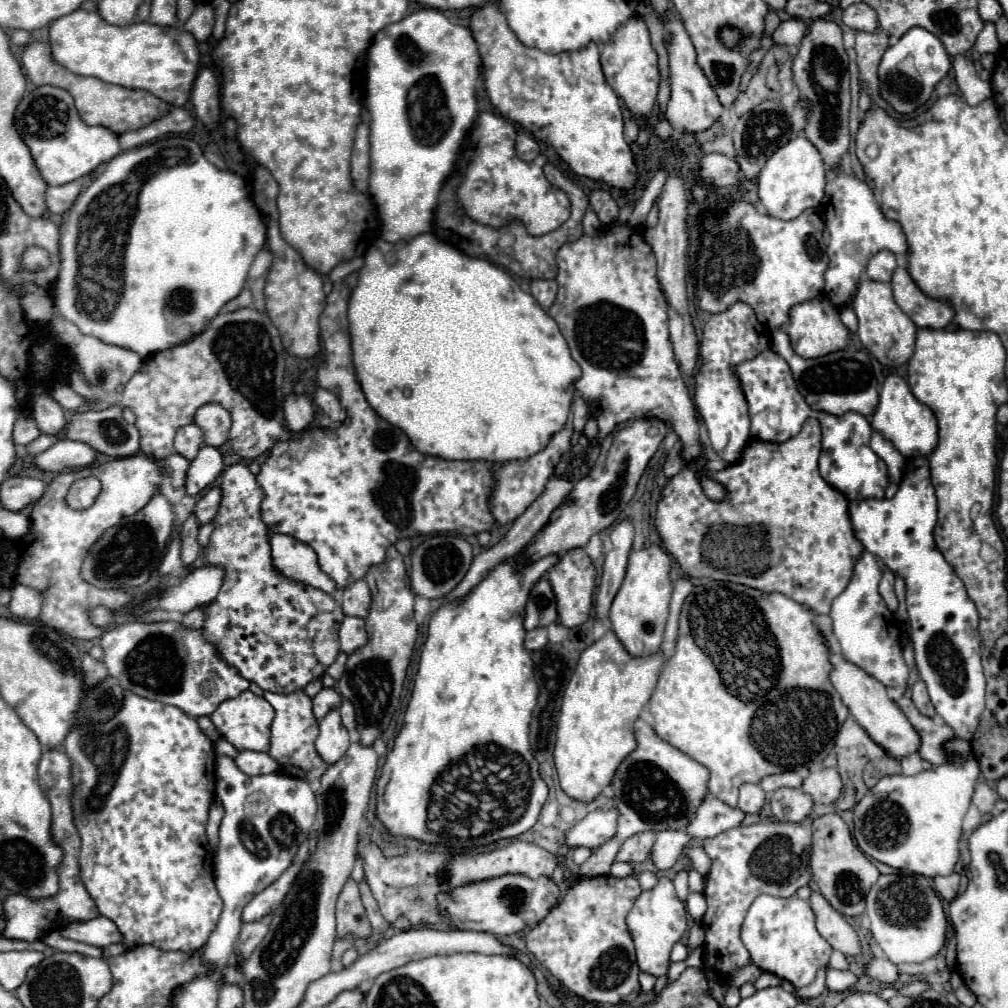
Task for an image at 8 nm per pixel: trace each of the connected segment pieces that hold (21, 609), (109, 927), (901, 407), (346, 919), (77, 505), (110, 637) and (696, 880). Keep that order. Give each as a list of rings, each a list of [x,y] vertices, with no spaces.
[[[23,584],[13,586],[13,598],[9,602],[9,610],[13,616],[35,620],[41,614],[41,606],[43,606],[43,598],[39,590]]]
[[[97,916],[91,920],[67,922],[59,932],[65,938],[71,938],[71,940],[77,940],[83,944],[91,944],[91,946],[99,946],[99,948],[109,946],[113,942],[121,942],[119,930],[105,916]]]
[[[891,374],[885,378],[881,394],[879,394],[879,406],[873,412],[871,426],[881,432],[893,446],[905,456],[905,458],[915,458],[915,456],[929,456],[937,448],[937,420],[931,408],[915,400],[915,396],[909,390],[909,384],[897,376]]]
[[[353,878],[347,880],[337,900],[337,936],[341,938],[349,932],[353,934],[353,938],[365,938],[371,932],[371,924],[365,916],[365,910],[359,898],[357,882]]]
[[[93,476],[81,478],[81,480],[77,480],[77,482],[69,488],[69,494],[67,494],[65,502],[67,502],[69,508],[85,510],[85,508],[93,506],[93,502],[95,502],[95,498],[99,496],[99,492],[101,492],[99,480],[95,480]]]
[[[125,622],[121,626],[115,626],[113,630],[107,630],[101,636],[101,648],[105,652],[103,664],[107,666],[111,678],[115,678],[119,682],[121,688],[135,692],[137,696],[149,698],[149,700],[157,700],[161,704],[171,704],[181,708],[185,714],[193,716],[193,718],[201,718],[201,716],[211,716],[217,706],[223,700],[235,698],[239,696],[243,690],[249,688],[249,680],[245,680],[237,668],[229,666],[215,644],[207,642],[203,638],[201,630],[189,630],[187,626],[179,624],[179,622]]]
[[[691,868],[689,870],[689,890],[703,894],[703,888],[705,888],[705,878],[697,870]]]

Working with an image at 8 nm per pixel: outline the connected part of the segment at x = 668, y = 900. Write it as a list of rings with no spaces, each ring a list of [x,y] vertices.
[[[659,878],[657,886],[653,890],[641,892],[641,896],[635,900],[631,912],[627,914],[627,926],[629,934],[635,942],[637,950],[637,966],[641,972],[647,972],[655,978],[665,976],[671,964],[671,950],[681,940],[683,932],[687,930],[687,910],[685,902],[677,898],[673,882],[669,878]]]

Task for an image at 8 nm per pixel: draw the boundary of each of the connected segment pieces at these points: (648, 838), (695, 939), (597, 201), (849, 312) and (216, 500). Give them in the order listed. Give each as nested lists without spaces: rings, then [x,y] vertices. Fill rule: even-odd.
[[[639,832],[633,838],[627,838],[617,854],[617,860],[623,862],[645,862],[649,858],[651,846],[655,842],[655,832]]]
[[[695,922],[695,924],[691,926],[691,930],[689,930],[689,948],[697,948],[697,946],[701,946],[703,940],[705,940],[705,936],[703,936],[703,928]]]
[[[604,190],[593,191],[589,195],[589,202],[601,225],[610,225],[617,221],[619,207],[609,192]]]
[[[845,306],[841,310],[841,322],[851,330],[851,332],[857,332],[857,320],[855,320],[855,312],[851,306]]]
[[[209,488],[207,494],[201,496],[201,500],[195,506],[195,516],[199,524],[211,522],[219,510],[219,504],[221,504],[221,488]]]

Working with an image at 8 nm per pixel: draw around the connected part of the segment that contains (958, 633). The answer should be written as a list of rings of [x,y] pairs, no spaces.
[[[929,466],[927,474],[909,472],[903,476],[899,492],[891,500],[849,502],[849,514],[855,536],[865,550],[877,556],[895,576],[905,580],[909,633],[915,646],[919,676],[927,684],[937,714],[957,736],[971,740],[985,708],[985,674],[977,630],[979,616],[963,582],[935,546],[933,528],[937,524],[937,496],[929,478]]]

